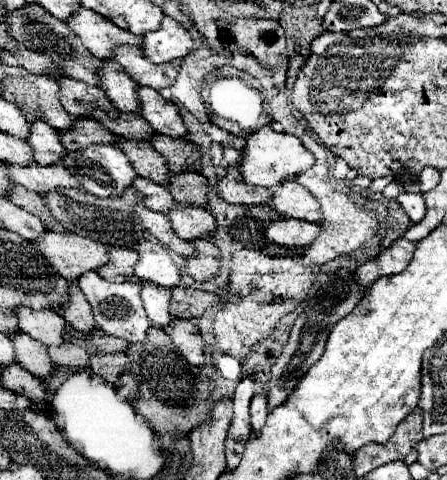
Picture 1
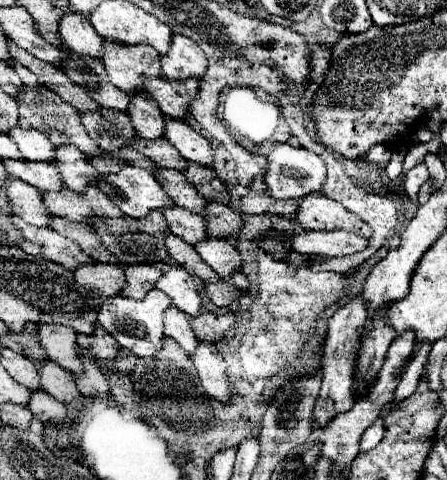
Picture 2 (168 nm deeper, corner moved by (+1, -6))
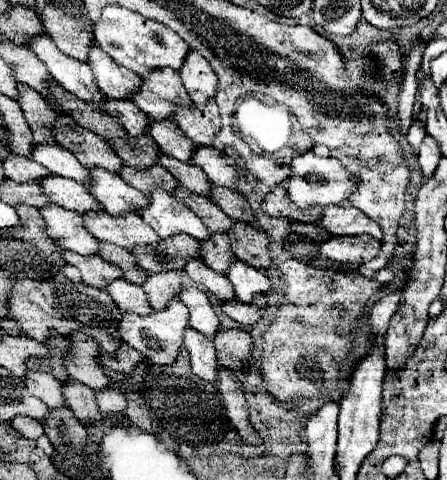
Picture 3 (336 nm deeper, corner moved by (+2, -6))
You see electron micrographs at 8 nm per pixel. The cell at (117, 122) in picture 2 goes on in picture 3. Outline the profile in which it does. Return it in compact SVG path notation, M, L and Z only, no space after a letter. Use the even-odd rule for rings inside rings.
M149 134L141 138L127 138L123 146L113 146L113 150L123 158L127 166L133 168L151 168L157 164L157 156L163 154Z

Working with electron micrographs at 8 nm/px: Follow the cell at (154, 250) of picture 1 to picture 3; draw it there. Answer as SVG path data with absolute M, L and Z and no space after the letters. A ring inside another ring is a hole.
M183 288L179 292L179 300L189 308L191 312L191 328L201 332L207 338L213 338L221 330L219 314L211 306L207 294L199 288Z

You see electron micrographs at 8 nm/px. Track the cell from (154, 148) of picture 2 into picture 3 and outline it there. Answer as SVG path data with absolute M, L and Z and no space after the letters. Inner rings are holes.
M165 154L159 156L159 166L169 170L179 180L179 184L183 184L193 194L203 194L203 196L211 194L211 184L207 180L207 174L199 166L179 162L179 160L165 156Z

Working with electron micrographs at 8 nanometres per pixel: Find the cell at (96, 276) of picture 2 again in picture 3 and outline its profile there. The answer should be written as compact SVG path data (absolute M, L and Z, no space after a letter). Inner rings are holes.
M115 280L107 286L107 292L123 312L133 312L139 316L149 316L153 312L151 304L147 300L147 294L143 292L141 286L133 284L133 282Z

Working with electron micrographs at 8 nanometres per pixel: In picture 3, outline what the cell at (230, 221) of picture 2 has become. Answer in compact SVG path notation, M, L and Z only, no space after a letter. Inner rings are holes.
M233 222L227 236L231 240L233 254L247 266L267 270L273 264L273 258L269 252L271 238L263 230L249 226L245 222Z

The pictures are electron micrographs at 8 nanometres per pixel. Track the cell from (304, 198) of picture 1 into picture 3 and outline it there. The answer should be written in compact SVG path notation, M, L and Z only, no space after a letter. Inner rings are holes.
M329 206L323 210L321 226L333 236L373 236L377 240L383 238L383 232L375 220L365 216L359 208L345 206Z

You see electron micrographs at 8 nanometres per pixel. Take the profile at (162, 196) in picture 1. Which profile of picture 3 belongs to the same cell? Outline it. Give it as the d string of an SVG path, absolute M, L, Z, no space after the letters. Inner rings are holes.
M211 234L211 242L199 242L199 246L203 250L203 262L211 270L227 276L229 266L237 260L235 254L231 252L227 234Z

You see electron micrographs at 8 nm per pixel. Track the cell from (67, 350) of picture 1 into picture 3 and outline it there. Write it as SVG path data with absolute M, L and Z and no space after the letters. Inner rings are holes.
M103 390L103 392L95 392L97 394L97 404L99 410L107 416L123 416L125 408L127 408L127 400L125 394L119 390Z

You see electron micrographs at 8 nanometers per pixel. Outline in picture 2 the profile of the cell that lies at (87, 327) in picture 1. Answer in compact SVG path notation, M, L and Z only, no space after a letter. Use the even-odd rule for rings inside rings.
M96 328L92 334L78 334L78 346L92 350L94 356L102 360L114 360L120 348L118 342L102 328Z

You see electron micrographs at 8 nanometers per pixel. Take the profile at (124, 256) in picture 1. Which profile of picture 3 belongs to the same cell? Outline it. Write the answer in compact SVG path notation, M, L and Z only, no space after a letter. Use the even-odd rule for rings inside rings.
M177 272L151 274L143 284L143 290L149 296L149 302L155 310L167 308L167 304L181 292L181 288L183 288L183 282Z

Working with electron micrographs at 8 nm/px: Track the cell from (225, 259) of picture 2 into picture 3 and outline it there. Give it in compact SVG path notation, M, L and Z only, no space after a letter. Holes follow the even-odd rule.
M241 260L233 262L227 278L231 280L231 284L235 288L235 296L245 304L253 302L253 298L257 294L267 294L269 290L273 290L273 284L263 274L263 270L255 270L251 266L245 266Z

